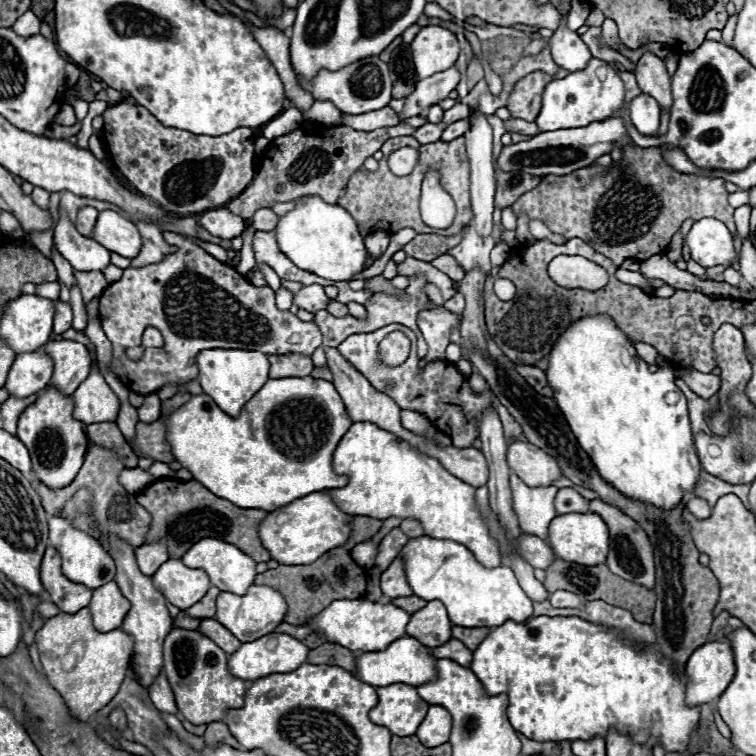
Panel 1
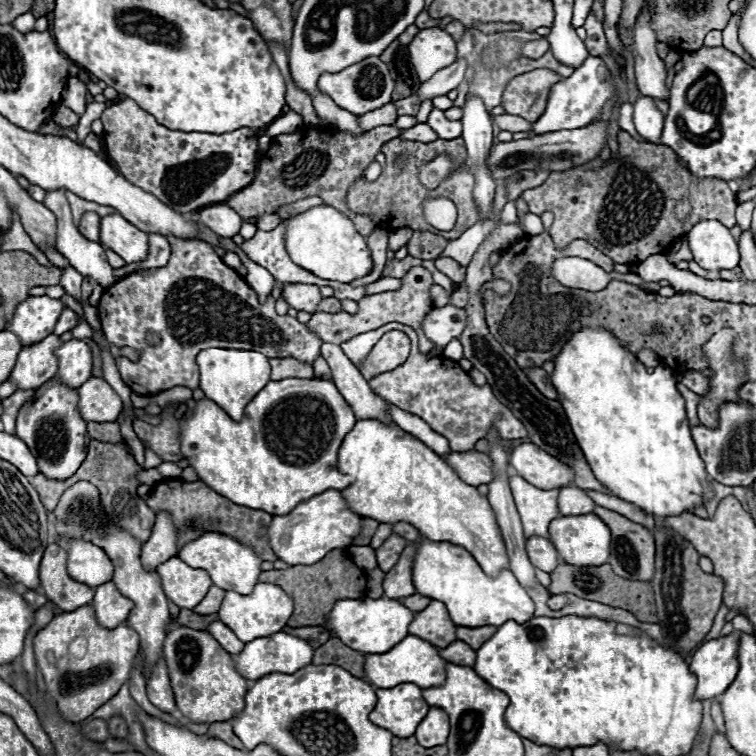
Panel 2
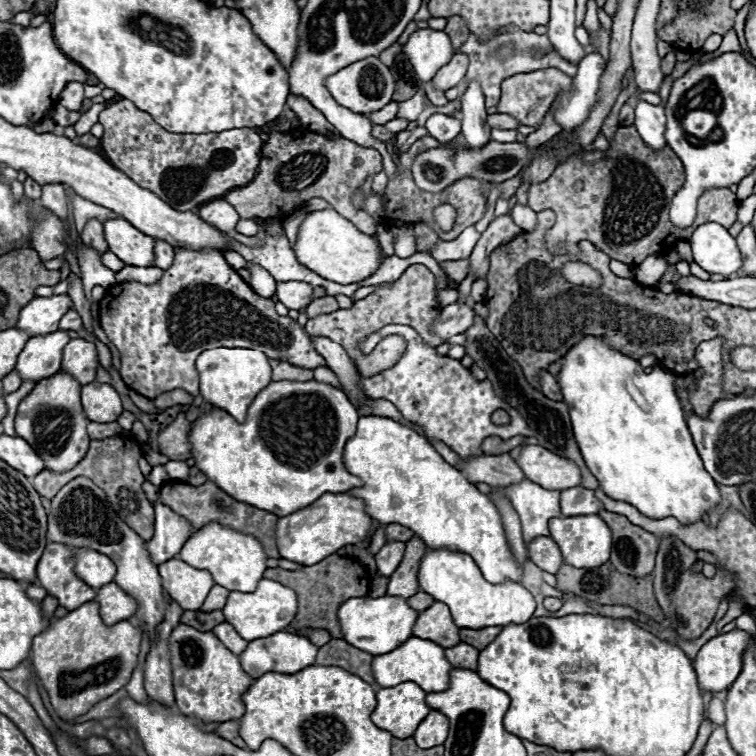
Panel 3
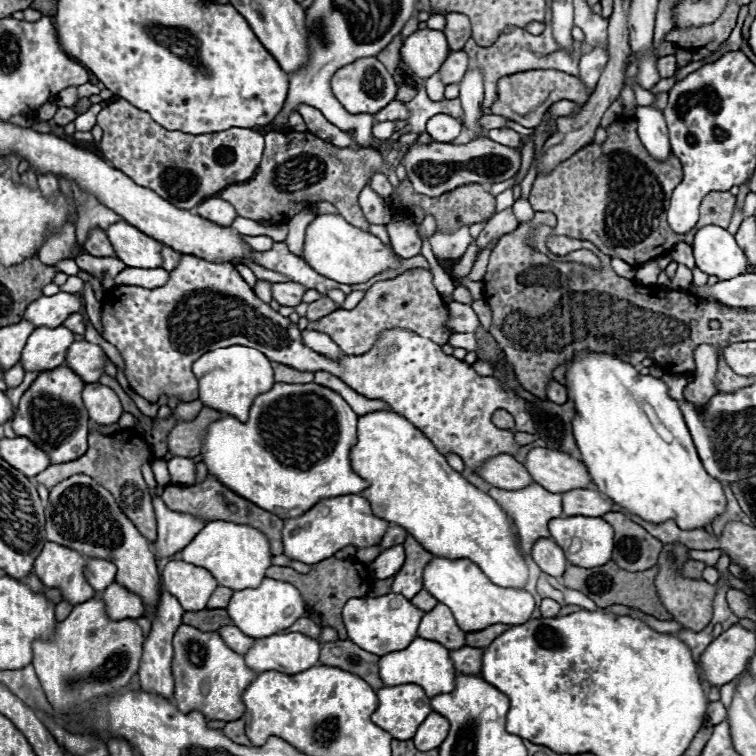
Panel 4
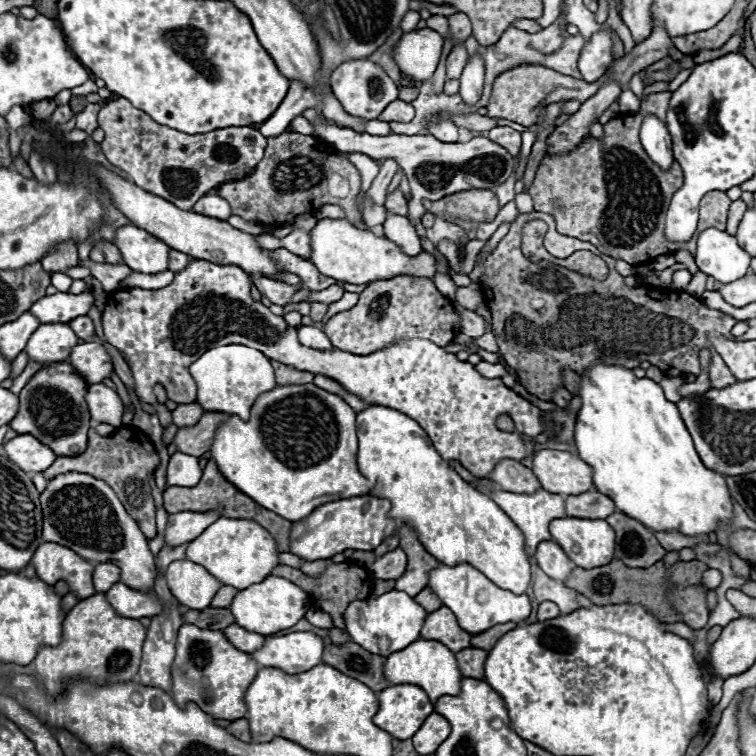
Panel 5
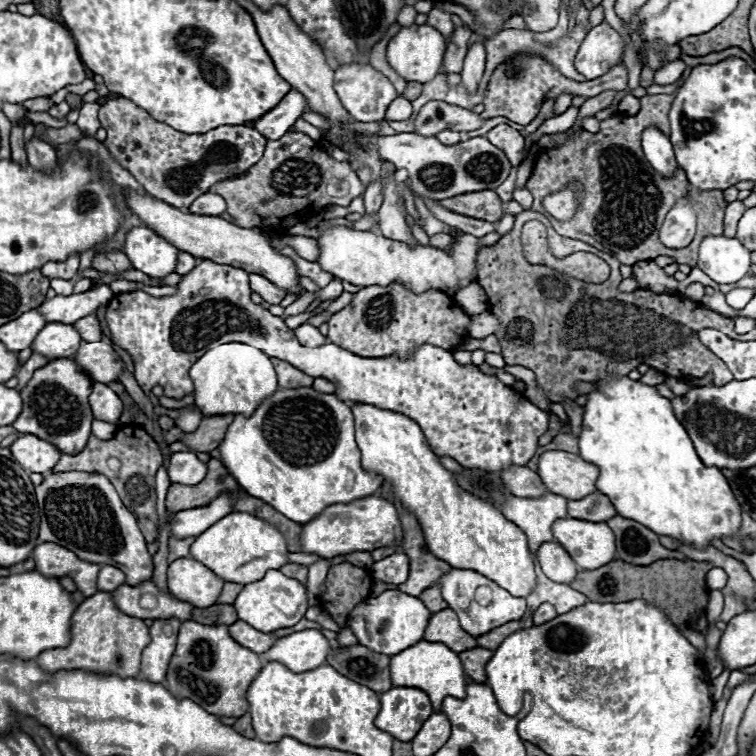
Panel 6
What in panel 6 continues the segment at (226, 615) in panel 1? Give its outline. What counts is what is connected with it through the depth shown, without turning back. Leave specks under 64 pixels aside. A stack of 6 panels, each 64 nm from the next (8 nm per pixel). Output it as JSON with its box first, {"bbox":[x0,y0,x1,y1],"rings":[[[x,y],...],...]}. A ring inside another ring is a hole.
{"bbox":[234,570,308,632],"rings":[[[268,570],[262,580],[244,586],[244,592],[240,592],[234,606],[238,610],[238,618],[242,622],[248,622],[260,632],[274,632],[280,628],[290,628],[296,622],[300,622],[308,610],[306,586],[294,578],[284,576],[280,570]]]}

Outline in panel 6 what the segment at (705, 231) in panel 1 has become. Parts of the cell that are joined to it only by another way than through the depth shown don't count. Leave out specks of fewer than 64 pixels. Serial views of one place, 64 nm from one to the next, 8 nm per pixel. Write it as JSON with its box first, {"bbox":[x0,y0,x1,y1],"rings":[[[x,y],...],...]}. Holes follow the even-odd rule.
{"bbox":[698,236,750,284],"rings":[[[708,236],[700,244],[698,268],[718,284],[732,284],[750,272],[750,250],[736,238]]]}

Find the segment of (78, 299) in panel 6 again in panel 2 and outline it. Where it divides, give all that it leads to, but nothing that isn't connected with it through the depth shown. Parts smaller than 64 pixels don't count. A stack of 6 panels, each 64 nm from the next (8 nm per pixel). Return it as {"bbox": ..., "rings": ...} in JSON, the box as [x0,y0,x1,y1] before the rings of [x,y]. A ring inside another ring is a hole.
{"bbox":[6,296,64,344],"rings":[[[30,296],[16,306],[12,324],[6,330],[12,330],[22,344],[32,344],[32,340],[42,340],[48,332],[54,332],[64,308],[62,298]]]}

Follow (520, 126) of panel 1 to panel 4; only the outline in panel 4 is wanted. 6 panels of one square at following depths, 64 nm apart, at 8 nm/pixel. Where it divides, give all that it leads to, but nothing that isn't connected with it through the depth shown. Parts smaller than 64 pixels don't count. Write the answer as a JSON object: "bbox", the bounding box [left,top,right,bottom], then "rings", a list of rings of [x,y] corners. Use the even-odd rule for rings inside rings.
{"bbox":[478,114,506,130],"rings":[[[486,114],[486,116],[480,116],[478,118],[478,126],[482,128],[482,130],[492,130],[492,128],[502,128],[502,126],[506,126],[506,118],[502,118],[502,116],[494,116],[494,114]]]}

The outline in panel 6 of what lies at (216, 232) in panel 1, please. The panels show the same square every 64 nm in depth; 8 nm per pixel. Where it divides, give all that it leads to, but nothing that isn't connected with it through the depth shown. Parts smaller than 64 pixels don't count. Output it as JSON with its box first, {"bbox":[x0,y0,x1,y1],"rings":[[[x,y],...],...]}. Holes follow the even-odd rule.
{"bbox":[190,192,226,216],"rings":[[[206,192],[190,204],[190,212],[192,214],[204,214],[204,216],[220,216],[226,212],[226,202],[222,196]]]}

